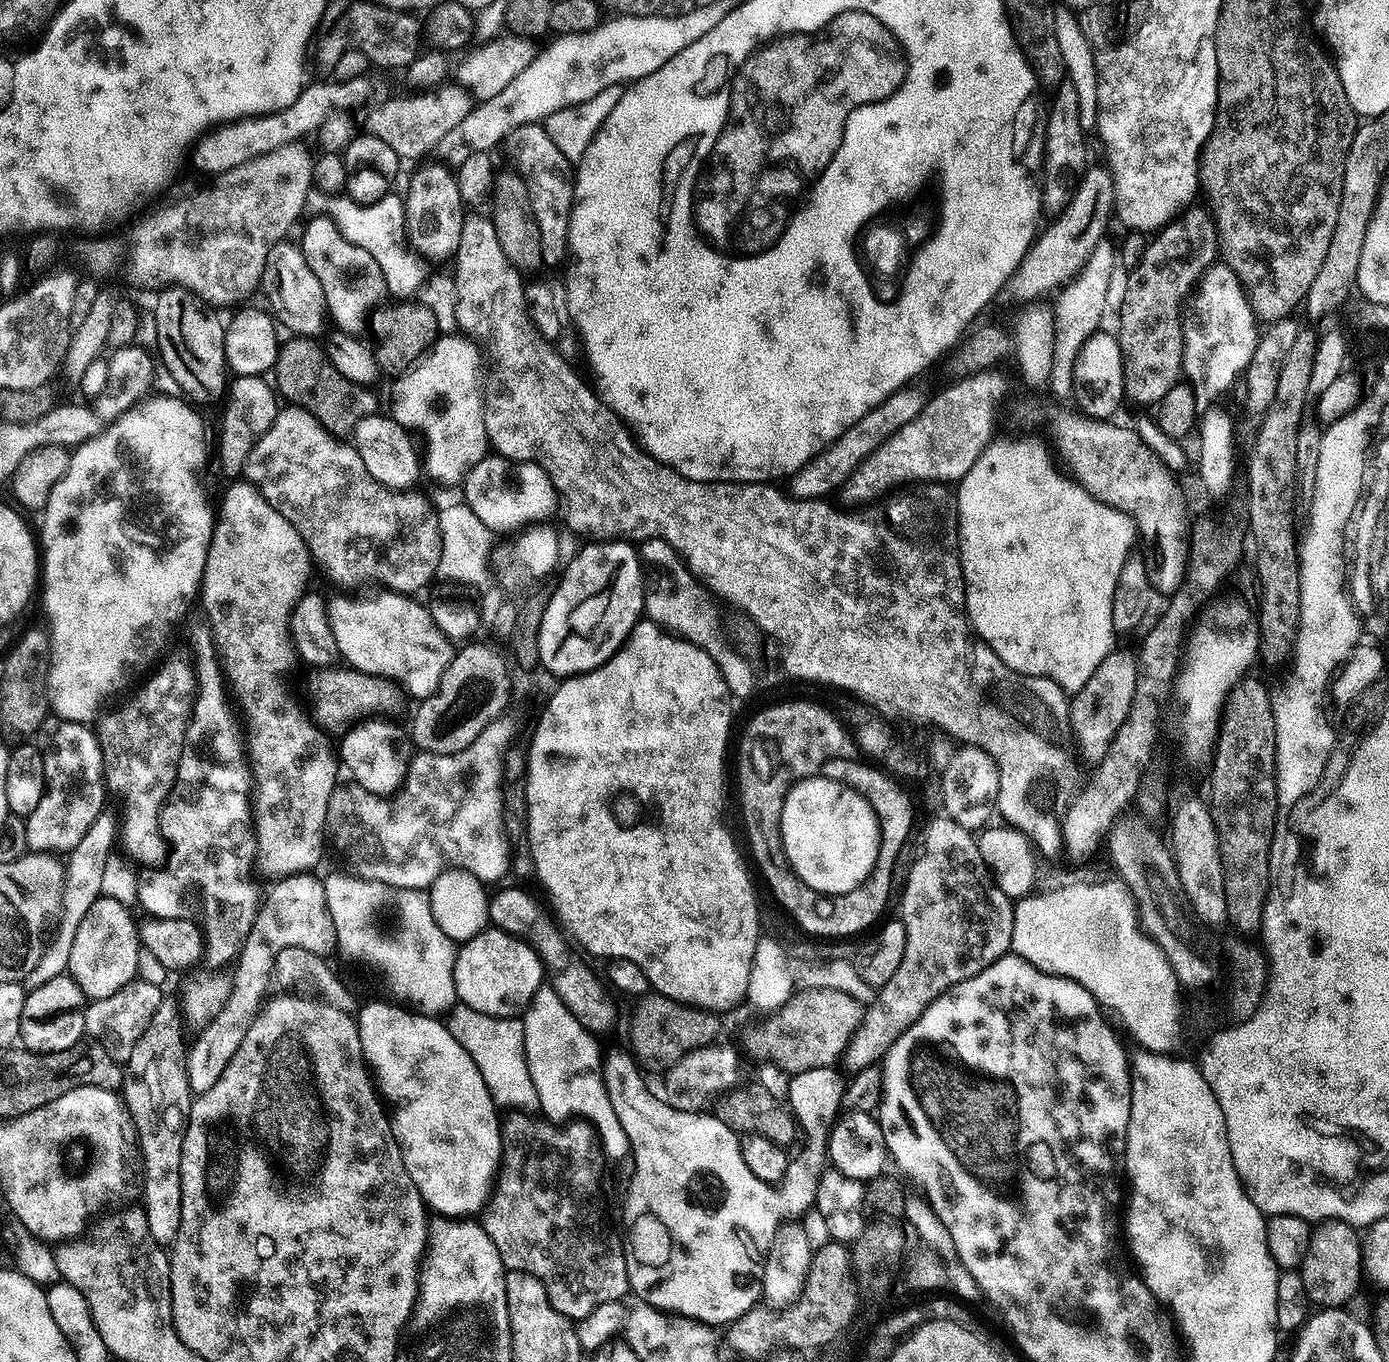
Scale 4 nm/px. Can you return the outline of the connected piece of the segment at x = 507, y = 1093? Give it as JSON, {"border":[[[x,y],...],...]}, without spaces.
{"border":[[[457,1003],[447,1013],[446,1023],[448,1032],[458,1038],[462,1050],[474,1058],[474,1066],[478,1066],[478,1074],[482,1074],[482,1082],[486,1082],[497,1106],[510,1104],[508,1106],[516,1110],[537,1107],[538,1094],[534,1090],[534,1082],[530,1082],[530,1070],[526,1066],[523,1019],[482,1014],[478,1010],[470,1010],[470,1006]]]}

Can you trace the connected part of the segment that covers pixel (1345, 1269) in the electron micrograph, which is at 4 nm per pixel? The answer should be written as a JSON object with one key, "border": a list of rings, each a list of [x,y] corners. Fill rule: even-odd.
{"border":[[[1341,1220],[1319,1221],[1312,1228],[1310,1246],[1306,1246],[1306,1258],[1298,1271],[1313,1305],[1320,1308],[1347,1305],[1347,1300],[1359,1290],[1362,1281],[1362,1240],[1357,1229]]]}

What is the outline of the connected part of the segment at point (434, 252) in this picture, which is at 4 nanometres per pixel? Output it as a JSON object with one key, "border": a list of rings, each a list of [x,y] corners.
{"border":[[[436,162],[420,169],[408,184],[408,194],[403,197],[405,230],[411,251],[425,261],[451,261],[462,238],[466,205],[459,194],[459,184],[453,169]]]}

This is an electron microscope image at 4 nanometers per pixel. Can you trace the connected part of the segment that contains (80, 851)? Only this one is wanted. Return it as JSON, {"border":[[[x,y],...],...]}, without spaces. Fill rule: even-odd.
{"border":[[[101,812],[94,826],[86,830],[82,842],[78,842],[78,846],[74,846],[72,851],[67,853],[64,864],[64,889],[58,913],[60,925],[56,928],[56,937],[53,940],[51,937],[42,958],[38,958],[38,966],[34,966],[34,970],[30,970],[30,974],[22,982],[28,992],[38,990],[42,982],[50,982],[50,978],[58,978],[68,971],[70,950],[74,947],[74,934],[78,934],[78,926],[81,925],[82,918],[86,918],[86,910],[90,910],[90,906],[94,906],[96,899],[102,895],[102,874],[106,870],[108,857],[113,855],[118,844],[118,822],[110,812]]]}

